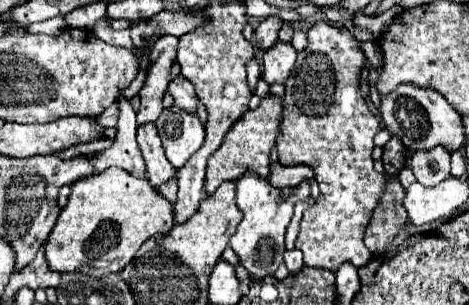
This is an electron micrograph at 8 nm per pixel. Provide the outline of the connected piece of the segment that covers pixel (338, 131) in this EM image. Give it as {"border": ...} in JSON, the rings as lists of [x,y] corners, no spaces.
{"border":[[[318,22],[308,30],[308,48],[298,54],[296,68],[288,78],[286,96],[284,96],[284,112],[280,134],[276,140],[278,162],[282,166],[310,166],[314,170],[314,178],[320,186],[320,196],[314,204],[304,212],[300,234],[296,238],[296,248],[304,254],[304,264],[310,268],[324,268],[336,272],[340,264],[350,262],[356,268],[362,268],[372,260],[372,254],[364,246],[364,230],[372,218],[374,208],[380,202],[380,194],[384,192],[386,178],[384,174],[374,170],[372,148],[374,136],[380,130],[378,118],[366,106],[358,78],[364,66],[364,52],[360,50],[360,42],[350,36],[346,28],[334,28],[326,22]]]}

